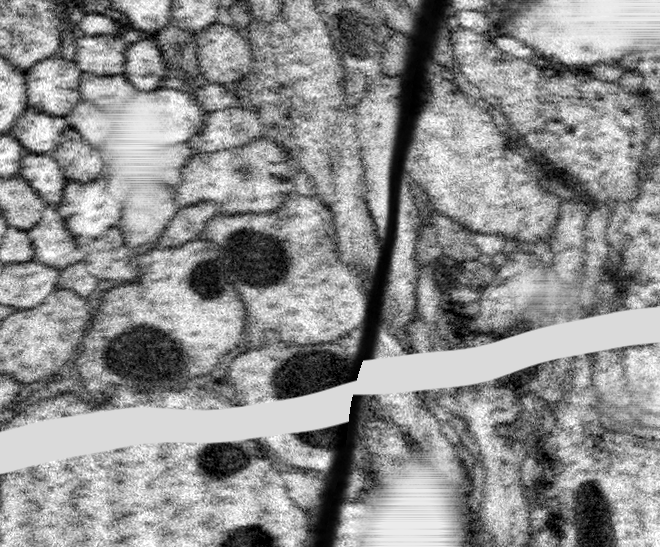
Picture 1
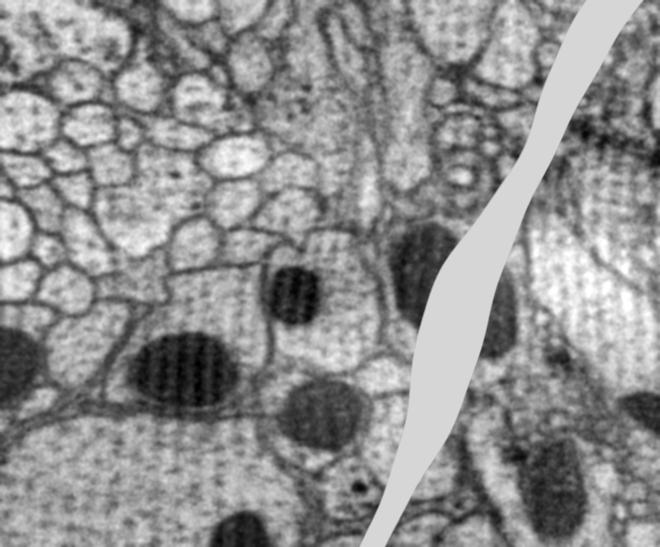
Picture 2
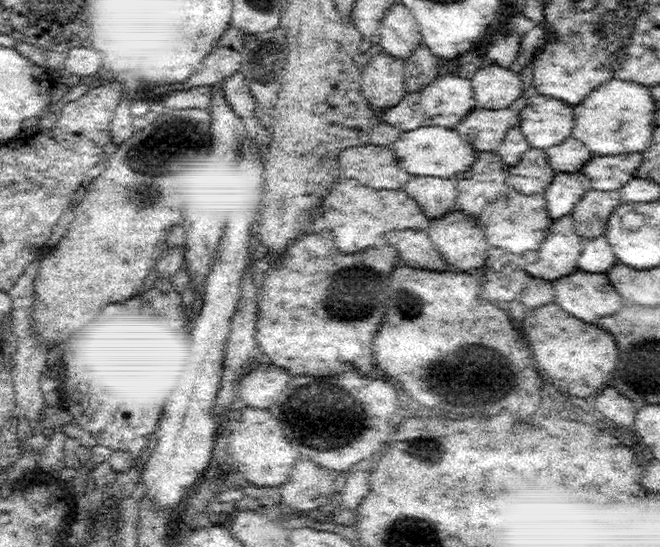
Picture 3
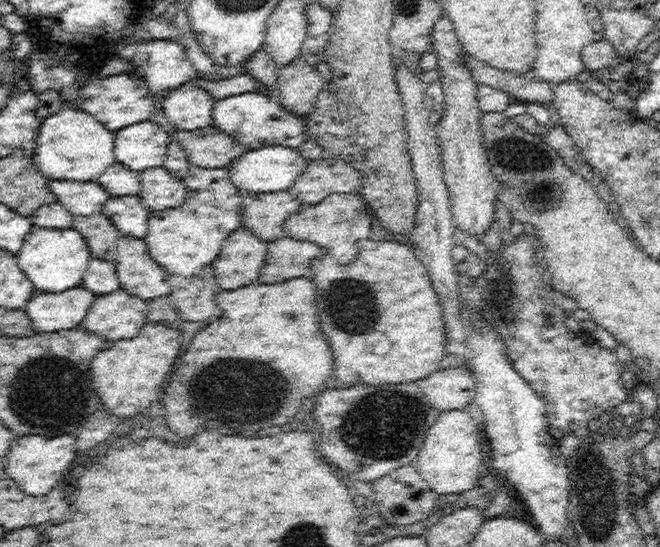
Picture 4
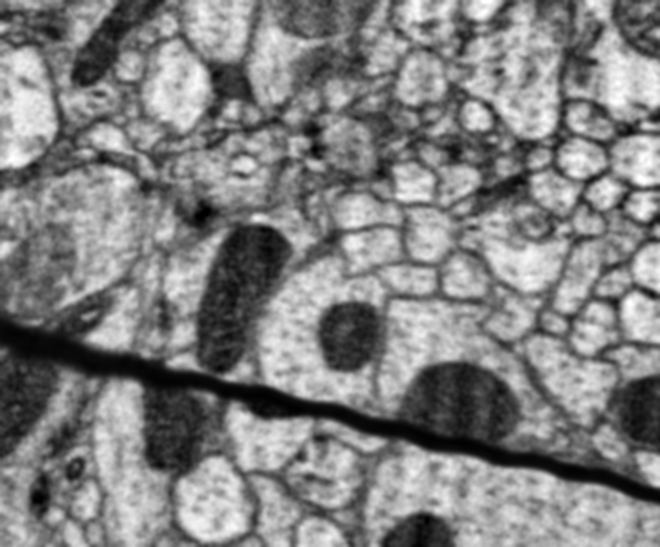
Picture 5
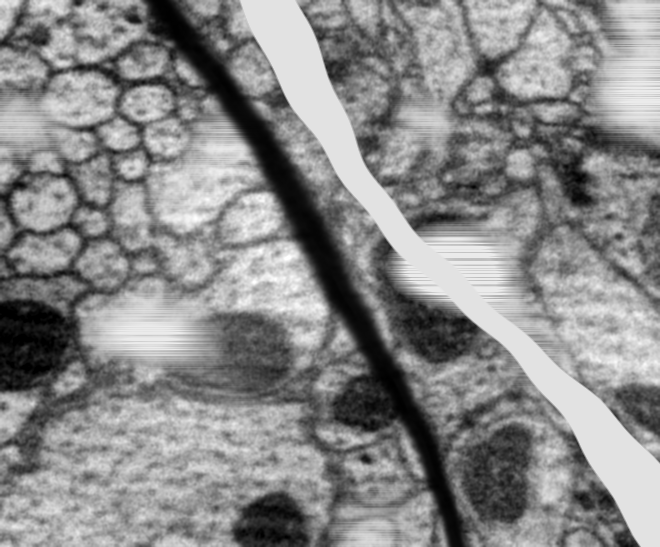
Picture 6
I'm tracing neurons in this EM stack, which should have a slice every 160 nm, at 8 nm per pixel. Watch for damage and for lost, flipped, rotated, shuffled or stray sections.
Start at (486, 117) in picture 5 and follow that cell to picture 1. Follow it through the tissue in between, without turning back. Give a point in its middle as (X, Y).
(142, 68)

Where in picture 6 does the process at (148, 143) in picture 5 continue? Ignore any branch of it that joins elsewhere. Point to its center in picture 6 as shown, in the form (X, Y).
(556, 112)

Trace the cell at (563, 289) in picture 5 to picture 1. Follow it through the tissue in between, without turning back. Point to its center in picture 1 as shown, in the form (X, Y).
(52, 248)

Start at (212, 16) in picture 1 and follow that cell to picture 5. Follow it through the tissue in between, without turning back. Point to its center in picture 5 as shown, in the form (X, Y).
(426, 7)

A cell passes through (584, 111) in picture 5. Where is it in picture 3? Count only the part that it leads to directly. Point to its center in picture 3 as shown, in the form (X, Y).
(576, 59)

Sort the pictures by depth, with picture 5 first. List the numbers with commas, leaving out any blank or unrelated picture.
5, 6, 2, 4, 3, 1

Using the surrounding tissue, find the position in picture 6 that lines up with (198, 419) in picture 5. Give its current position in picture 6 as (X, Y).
(465, 458)

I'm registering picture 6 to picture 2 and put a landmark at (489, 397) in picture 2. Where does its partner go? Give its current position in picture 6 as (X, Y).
(438, 396)

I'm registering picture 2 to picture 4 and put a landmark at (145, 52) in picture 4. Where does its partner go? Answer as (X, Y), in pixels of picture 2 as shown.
(93, 32)

